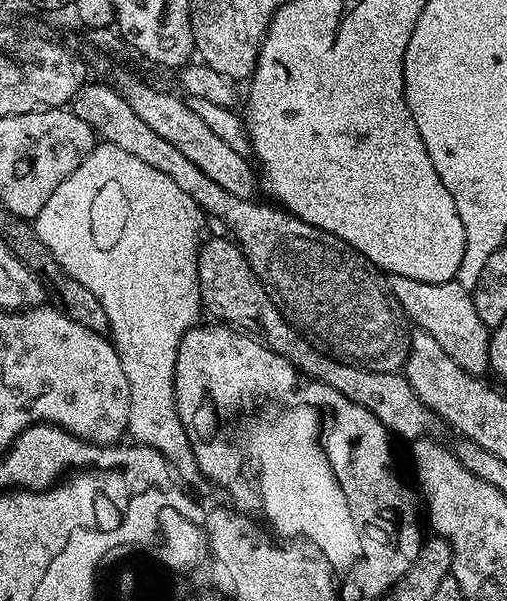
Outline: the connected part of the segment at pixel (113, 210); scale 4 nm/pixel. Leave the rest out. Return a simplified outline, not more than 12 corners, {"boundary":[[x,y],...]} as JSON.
{"boundary":[[107,144],[34,220],[98,296],[128,434],[192,488],[176,411],[204,211]]}

